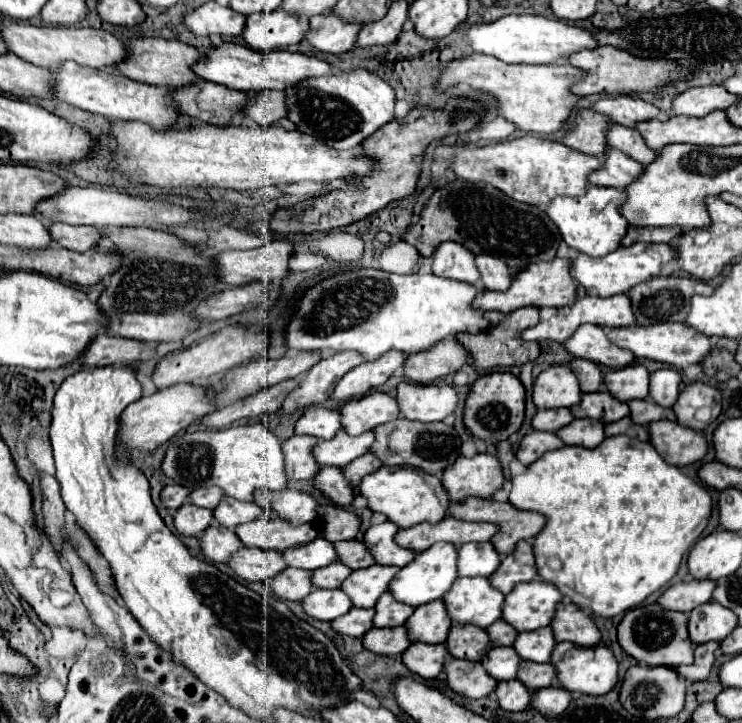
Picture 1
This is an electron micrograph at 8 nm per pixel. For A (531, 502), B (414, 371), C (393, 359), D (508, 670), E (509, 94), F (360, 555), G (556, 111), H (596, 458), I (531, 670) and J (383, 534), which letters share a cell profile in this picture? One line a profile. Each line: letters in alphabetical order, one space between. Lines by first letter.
A H
B
C
D
E G
F
I
J

